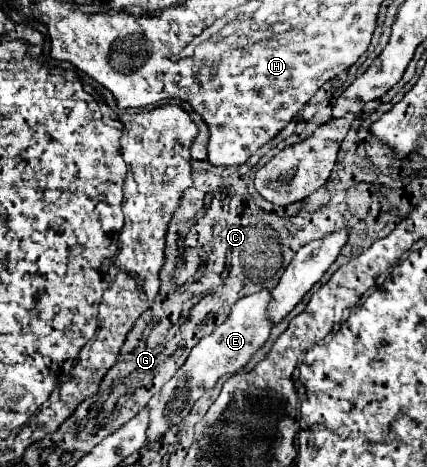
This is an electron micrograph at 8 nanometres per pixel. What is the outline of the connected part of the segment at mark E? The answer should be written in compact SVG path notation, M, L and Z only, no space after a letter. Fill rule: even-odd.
M262 289L254 295L242 297L240 301L234 303L228 319L222 325L218 325L218 329L214 329L210 335L202 337L202 341L198 341L196 347L192 347L186 363L164 385L164 389L160 389L148 401L148 405L152 407L150 425L148 425L150 441L160 439L172 425L180 423L190 413L192 405L208 389L212 389L222 375L234 375L236 371L240 371L250 361L250 357L266 343L272 329L272 323L268 321L270 297L272 297L272 289Z

